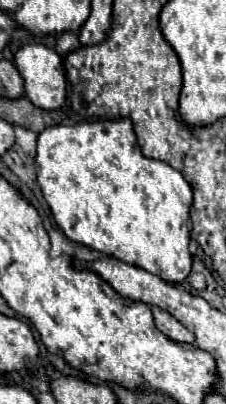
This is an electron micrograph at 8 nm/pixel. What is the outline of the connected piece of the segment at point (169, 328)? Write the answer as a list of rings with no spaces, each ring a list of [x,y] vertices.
[[[153,306],[151,312],[153,312],[153,316],[155,316],[155,326],[157,326],[167,338],[171,338],[171,340],[175,340],[175,342],[185,342],[185,344],[193,344],[193,342],[195,342],[195,336],[193,336],[181,322],[177,322],[169,312],[165,312],[165,310],[157,308],[157,306]]]

